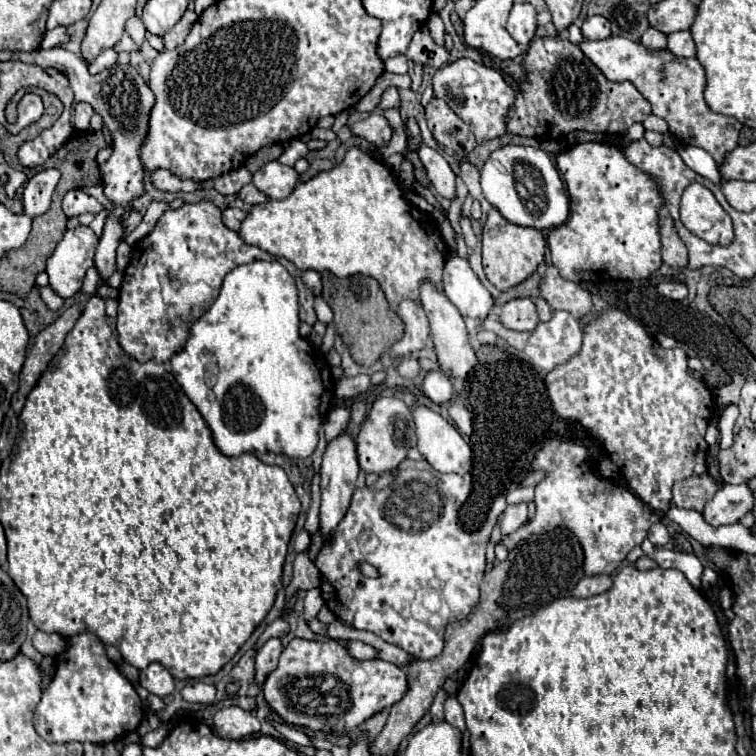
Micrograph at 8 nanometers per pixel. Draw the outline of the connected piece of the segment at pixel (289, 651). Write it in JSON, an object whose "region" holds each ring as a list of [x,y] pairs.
{"region":[[[293,638],[289,646],[283,650],[279,658],[279,666],[269,674],[269,678],[263,684],[263,694],[267,704],[287,722],[293,726],[307,726],[311,730],[323,728],[325,732],[335,732],[335,734],[345,734],[351,732],[351,728],[357,728],[363,724],[367,718],[373,714],[391,708],[395,702],[403,698],[407,692],[407,674],[403,668],[397,664],[385,662],[381,658],[373,660],[353,660],[345,646],[341,646],[335,640],[325,640],[325,642],[309,642],[301,638]]]}

